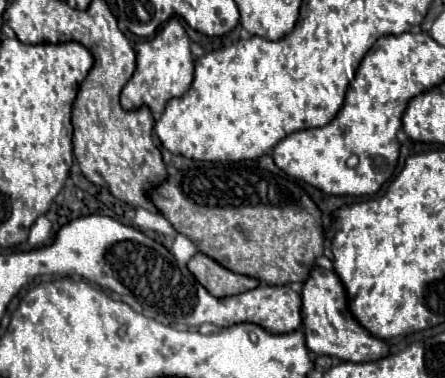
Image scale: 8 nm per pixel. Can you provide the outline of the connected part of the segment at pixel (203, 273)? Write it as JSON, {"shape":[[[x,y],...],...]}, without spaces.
{"shape":[[[198,252],[196,256],[190,258],[188,270],[216,298],[236,296],[236,294],[242,294],[242,292],[248,292],[248,290],[260,286],[260,282],[256,278],[236,274],[202,252]]]}

